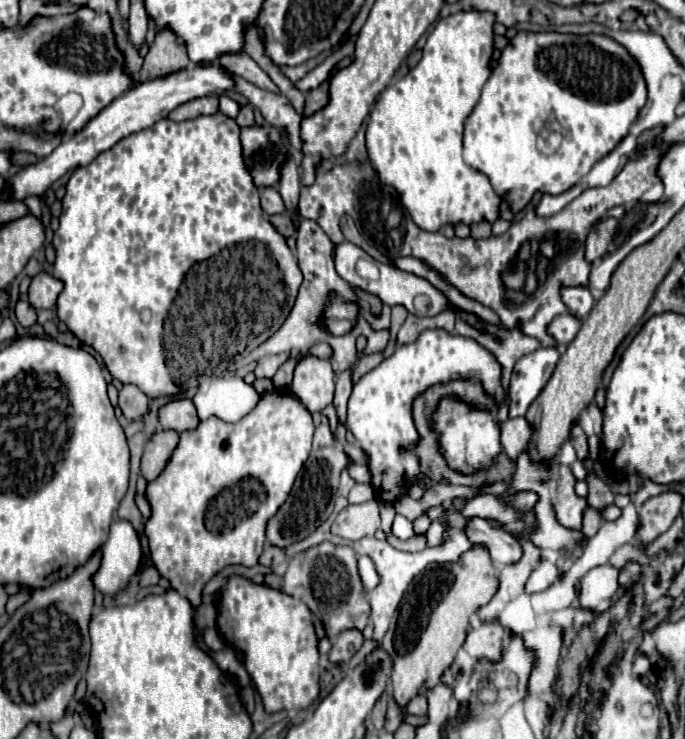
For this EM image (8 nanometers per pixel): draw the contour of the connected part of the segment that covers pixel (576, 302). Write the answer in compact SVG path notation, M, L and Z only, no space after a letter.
M584 285L560 287L560 295L562 295L562 301L568 307L568 311L574 313L578 319L586 317L594 305L594 299L592 299L588 287L584 287Z

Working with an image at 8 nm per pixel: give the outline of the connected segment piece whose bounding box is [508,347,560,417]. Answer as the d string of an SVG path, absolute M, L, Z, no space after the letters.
M540 347L538 351L524 355L516 363L510 379L508 417L518 417L528 411L530 403L540 395L540 391L548 383L558 357L560 353L556 347Z

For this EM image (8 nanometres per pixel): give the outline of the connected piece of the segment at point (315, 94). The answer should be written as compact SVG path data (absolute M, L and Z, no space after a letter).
M324 81L318 89L312 89L306 95L306 103L304 103L304 111L302 117L310 117L312 113L316 113L318 109L322 109L328 103L328 81Z

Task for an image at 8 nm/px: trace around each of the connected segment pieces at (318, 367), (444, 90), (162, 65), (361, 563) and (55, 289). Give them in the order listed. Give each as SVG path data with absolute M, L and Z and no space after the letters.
M306 355L294 369L292 393L306 405L310 413L332 405L334 371L328 359Z
M458 11L440 19L430 33L420 63L410 69L408 75L394 79L376 99L366 125L366 149L370 165L374 167L378 179L390 185L412 221L424 231L440 231L444 225L474 225L474 223L494 223L500 219L502 195L498 195L488 177L474 167L470 167L460 153L462 133L468 115L474 111L482 87L492 75L492 53L494 53L494 23L496 15L490 11Z
M162 27L158 29L154 43L150 45L144 57L144 65L140 69L140 81L148 77L164 77L188 65L190 59L186 53L186 45L180 43L178 37L168 27Z
M366 555L358 557L358 573L360 573L360 579L362 579L366 593L370 593L374 587L378 587L380 575L378 575L378 569L370 557L366 557Z
M38 273L36 277L32 277L30 283L30 305L34 309L54 309L58 295L62 293L64 283L48 273Z

